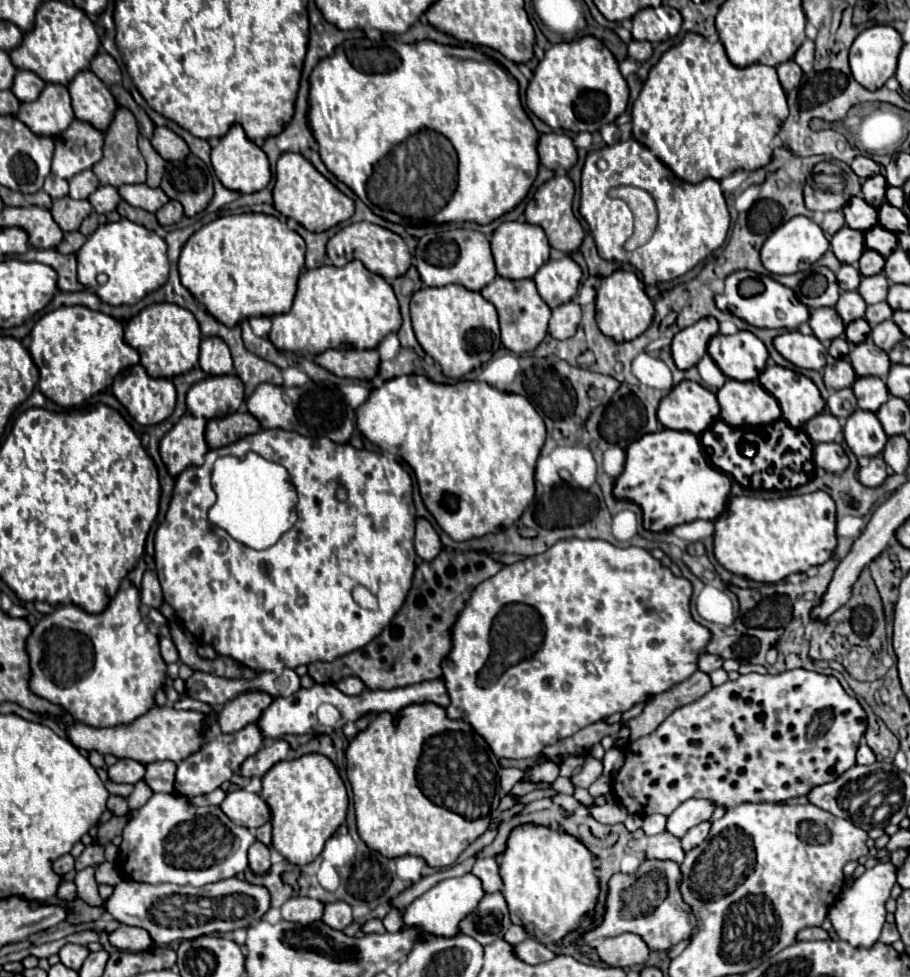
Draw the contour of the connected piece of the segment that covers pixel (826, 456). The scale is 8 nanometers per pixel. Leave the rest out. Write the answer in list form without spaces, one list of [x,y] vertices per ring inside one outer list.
[[[835,442],[817,444],[813,458],[819,468],[823,468],[827,472],[835,472],[835,474],[845,472],[845,468],[849,466],[849,458],[847,458],[845,450],[841,448],[841,444],[835,444]]]

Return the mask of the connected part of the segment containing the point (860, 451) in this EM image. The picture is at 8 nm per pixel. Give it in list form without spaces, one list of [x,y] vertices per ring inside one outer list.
[[[855,410],[845,424],[845,440],[855,456],[879,456],[885,448],[887,434],[873,412]]]

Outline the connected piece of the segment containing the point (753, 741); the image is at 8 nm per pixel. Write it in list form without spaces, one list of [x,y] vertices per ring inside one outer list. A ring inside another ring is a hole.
[[[803,668],[787,670],[781,674],[765,674],[765,676],[745,674],[745,676],[739,676],[737,680],[727,680],[721,686],[713,686],[703,698],[699,698],[687,706],[681,706],[673,714],[669,714],[651,734],[627,744],[623,748],[625,762],[623,762],[621,770],[615,774],[615,778],[611,780],[611,794],[619,804],[623,804],[627,808],[629,814],[639,814],[639,816],[651,816],[651,814],[669,816],[681,802],[685,802],[689,798],[703,798],[703,800],[715,802],[715,806],[723,806],[723,808],[731,810],[735,806],[739,806],[741,802],[783,802],[789,798],[807,796],[815,786],[821,786],[823,782],[833,782],[839,774],[843,774],[845,770],[855,766],[855,754],[857,754],[859,740],[865,734],[865,730],[867,730],[865,710],[853,696],[849,696],[843,690],[843,686],[839,684],[839,680],[835,676],[825,676],[825,674],[809,672]]]

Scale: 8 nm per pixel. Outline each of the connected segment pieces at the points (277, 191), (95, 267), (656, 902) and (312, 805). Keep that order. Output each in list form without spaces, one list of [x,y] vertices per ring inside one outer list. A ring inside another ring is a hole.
[[[285,152],[277,160],[273,200],[275,200],[275,208],[285,218],[293,218],[303,228],[317,232],[317,234],[349,220],[355,212],[355,204],[351,198],[347,198],[325,176],[321,176],[309,160],[305,160],[301,154],[293,154],[293,152]]]
[[[131,220],[101,224],[77,252],[77,278],[109,306],[135,304],[167,282],[167,244],[155,232]]]
[[[645,860],[635,874],[635,882],[629,888],[615,888],[615,878],[611,878],[607,912],[605,912],[603,924],[583,934],[583,940],[591,944],[599,938],[633,932],[633,934],[639,934],[651,950],[667,952],[673,944],[679,944],[681,940],[689,938],[695,926],[691,908],[681,900],[679,882],[681,882],[679,866],[671,860],[665,860],[665,862]]]
[[[307,754],[297,760],[275,764],[263,776],[261,798],[271,810],[271,846],[295,866],[305,866],[321,854],[325,842],[345,822],[349,806],[347,790],[339,772],[333,762],[321,754]]]

